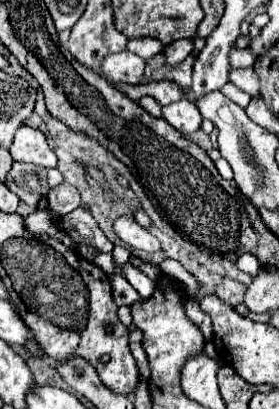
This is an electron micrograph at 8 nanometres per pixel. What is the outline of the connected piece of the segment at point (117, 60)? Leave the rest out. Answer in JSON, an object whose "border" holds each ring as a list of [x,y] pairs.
{"border":[[[129,51],[107,55],[101,65],[101,73],[105,75],[105,79],[115,85],[139,85],[143,69],[145,61]]]}

